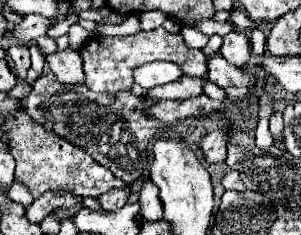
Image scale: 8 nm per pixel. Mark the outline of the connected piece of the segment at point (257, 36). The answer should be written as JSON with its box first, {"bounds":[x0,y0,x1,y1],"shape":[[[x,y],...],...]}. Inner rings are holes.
{"bounds":[251,28,266,56],"shape":[[[259,28],[252,30],[251,38],[251,50],[254,54],[262,56],[265,54],[266,37]]]}

